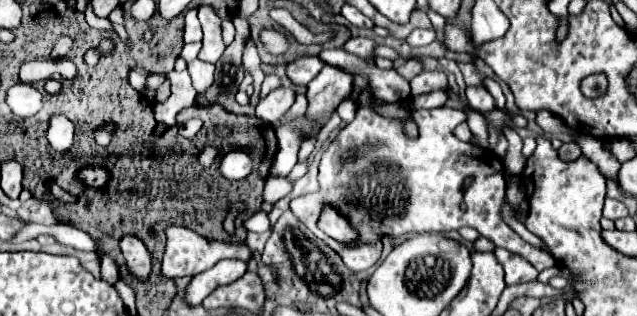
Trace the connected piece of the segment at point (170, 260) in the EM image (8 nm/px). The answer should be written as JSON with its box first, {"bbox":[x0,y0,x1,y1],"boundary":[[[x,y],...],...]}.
{"bbox":[161,225,250,279],"boundary":[[[178,225],[168,227],[166,235],[168,235],[168,243],[166,243],[166,253],[164,253],[161,263],[161,273],[170,279],[195,276],[204,269],[210,269],[212,265],[216,265],[220,259],[242,259],[242,261],[250,259],[250,251],[248,251],[246,243],[230,245],[230,243],[208,241],[208,239],[196,235],[194,231],[186,229],[186,227],[178,227]]]}

